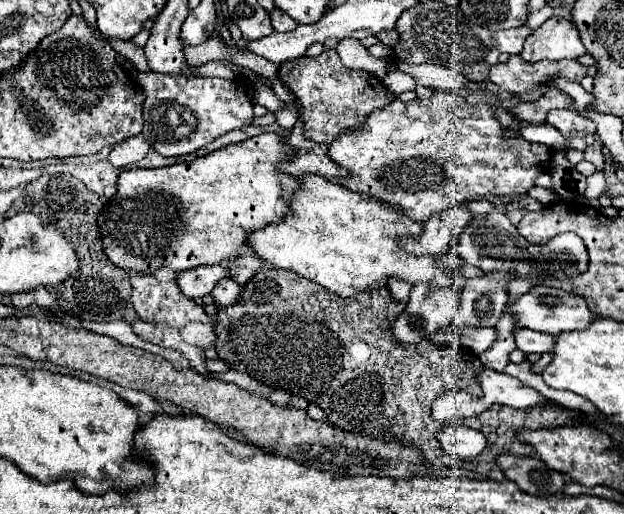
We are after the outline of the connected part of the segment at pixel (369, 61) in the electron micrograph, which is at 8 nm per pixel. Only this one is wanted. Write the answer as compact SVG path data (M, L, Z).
M342 39L338 43L338 55L340 55L342 63L350 69L366 71L378 79L384 79L384 75L388 73L386 61L372 57L358 39Z

